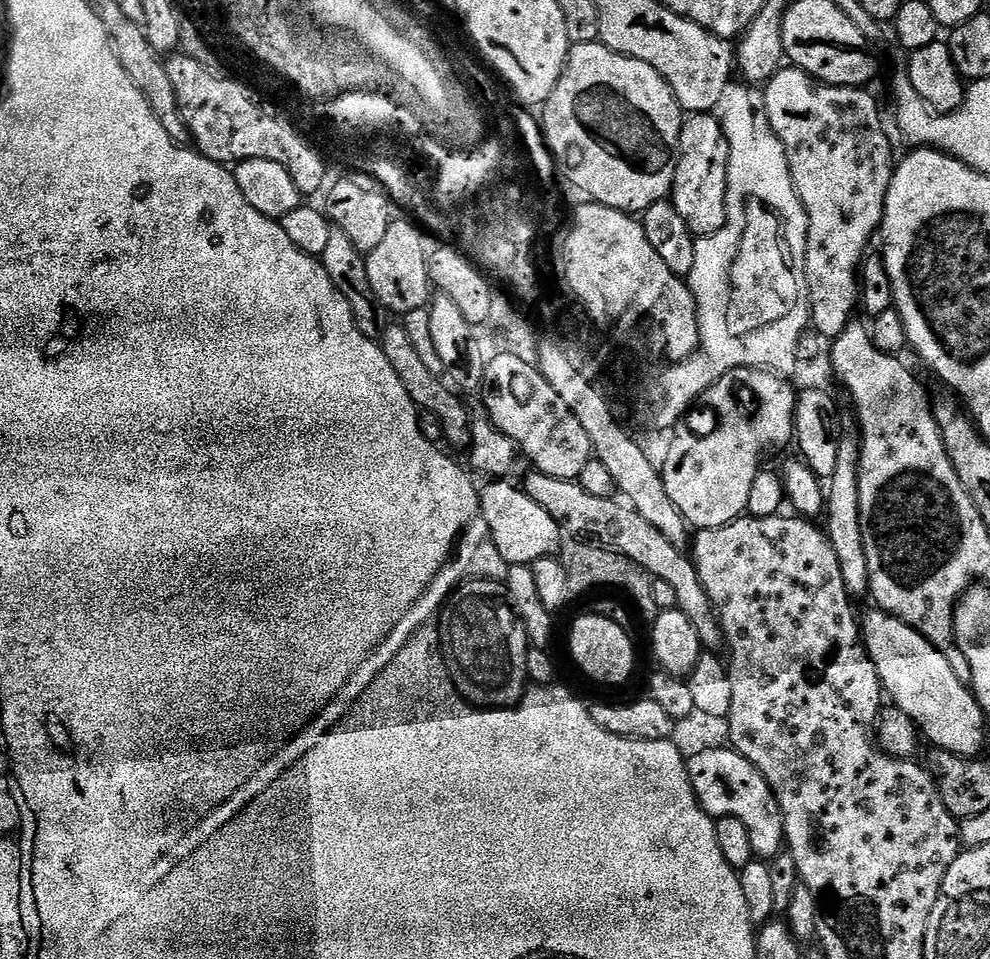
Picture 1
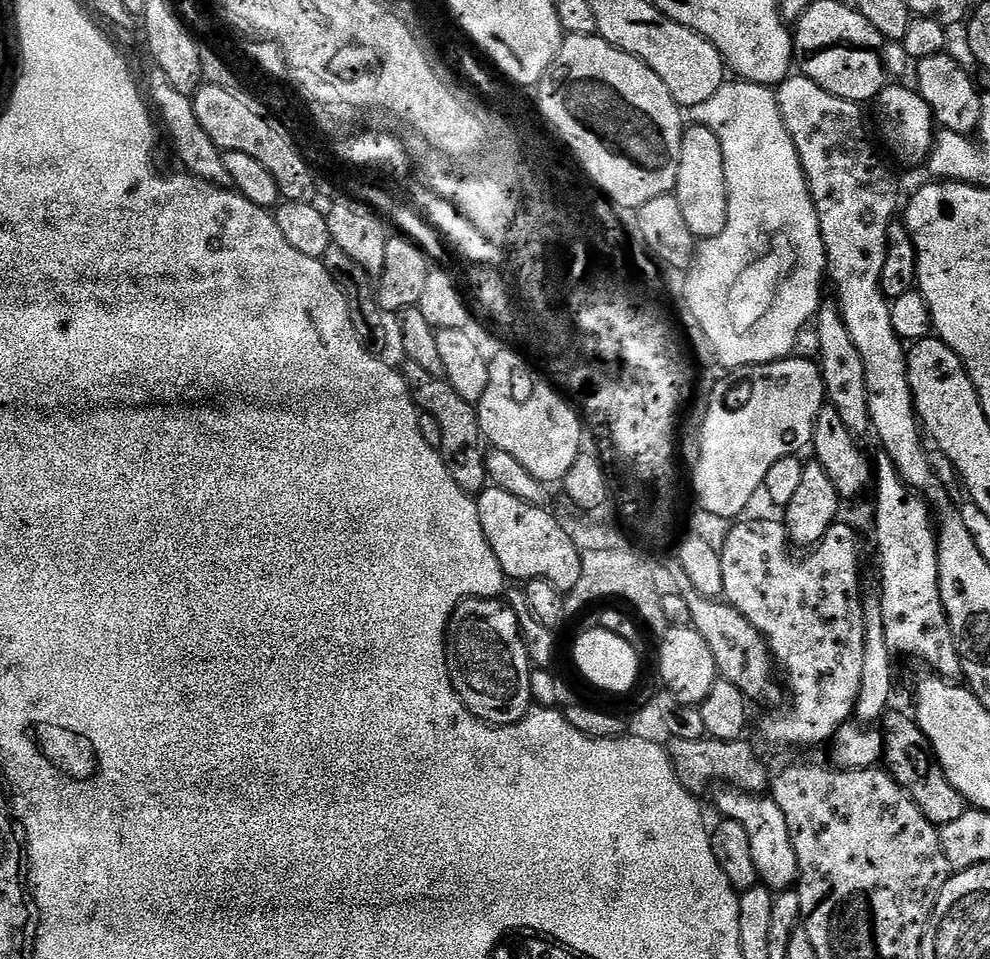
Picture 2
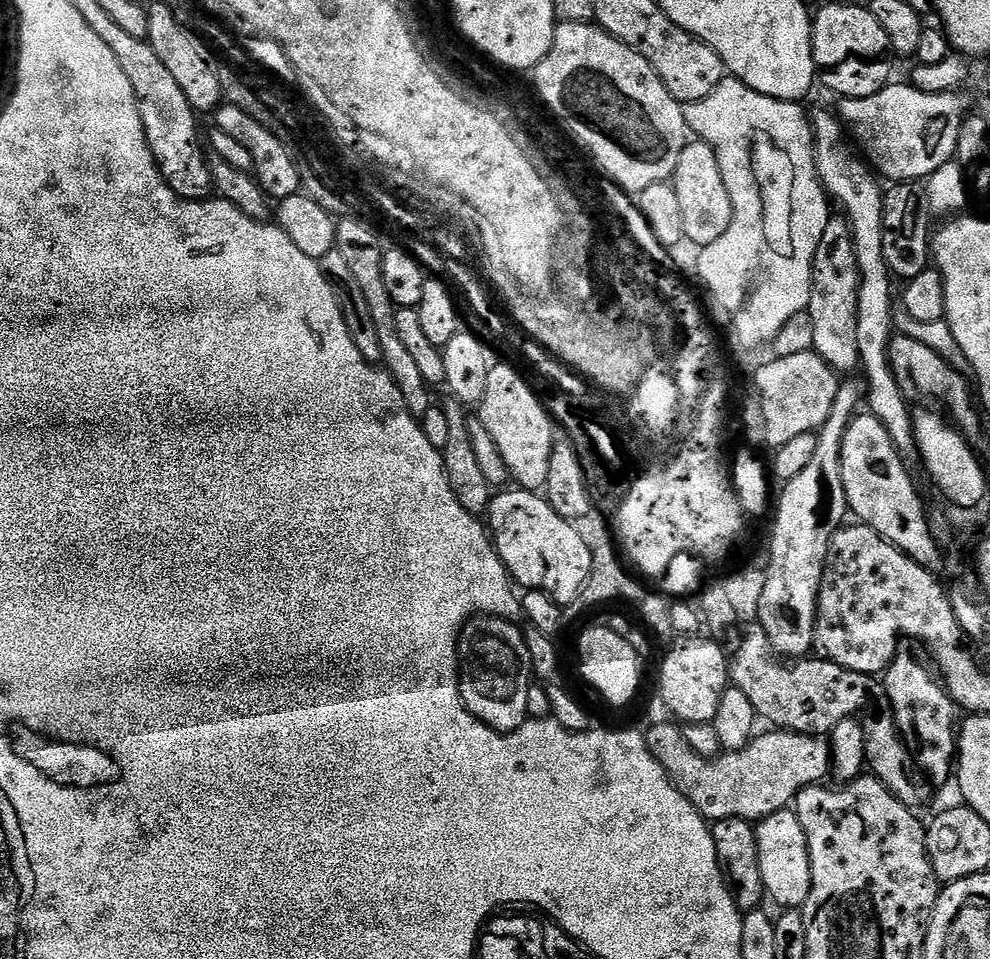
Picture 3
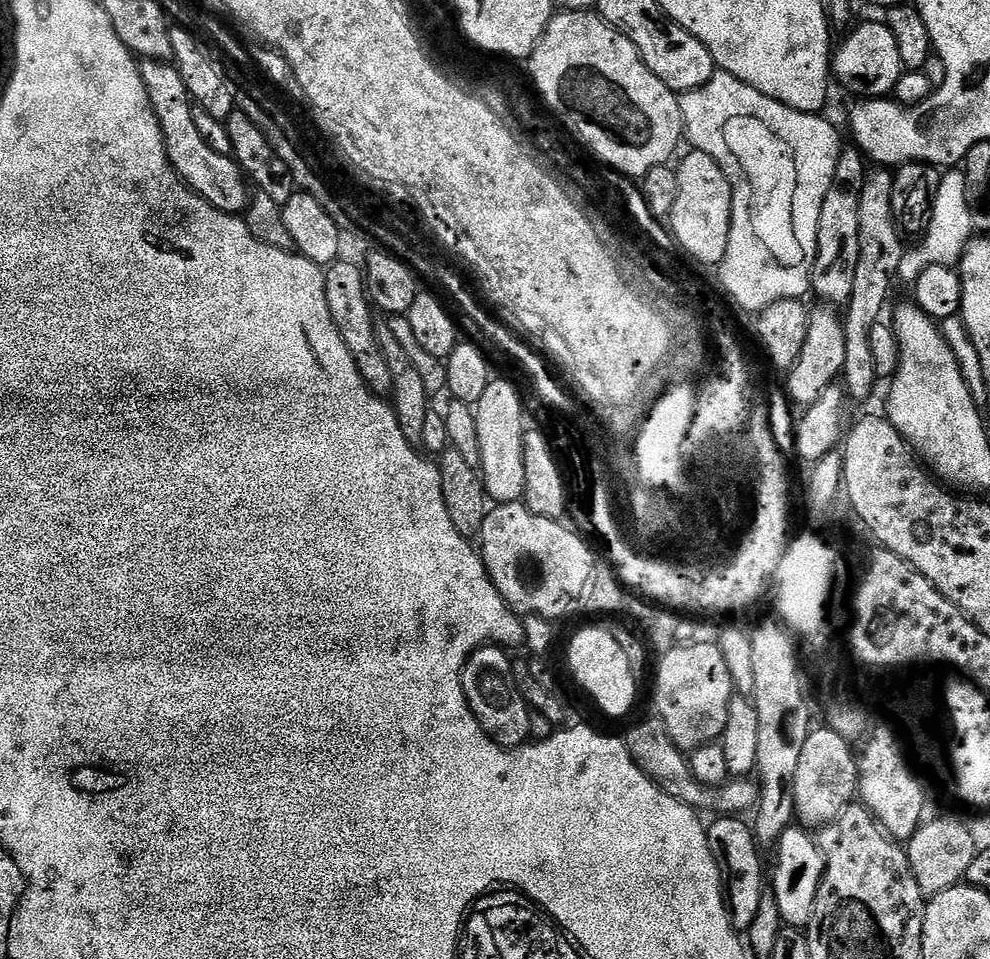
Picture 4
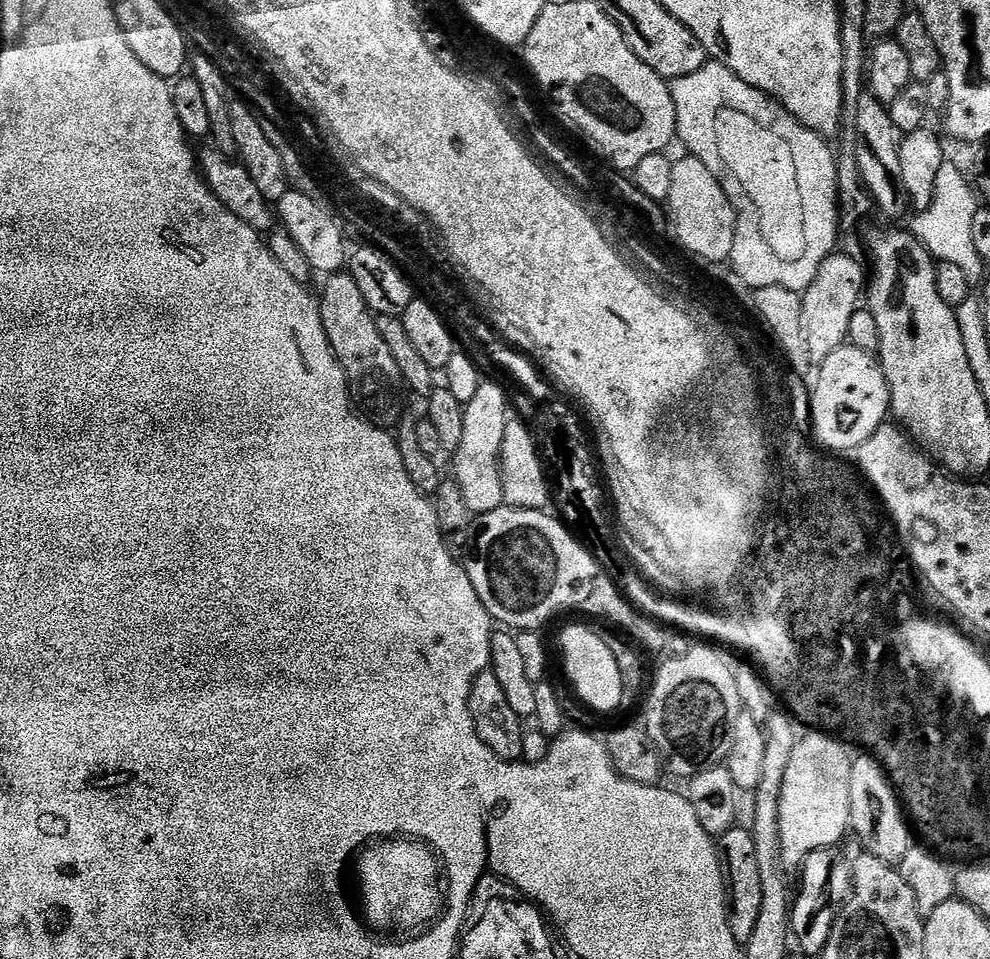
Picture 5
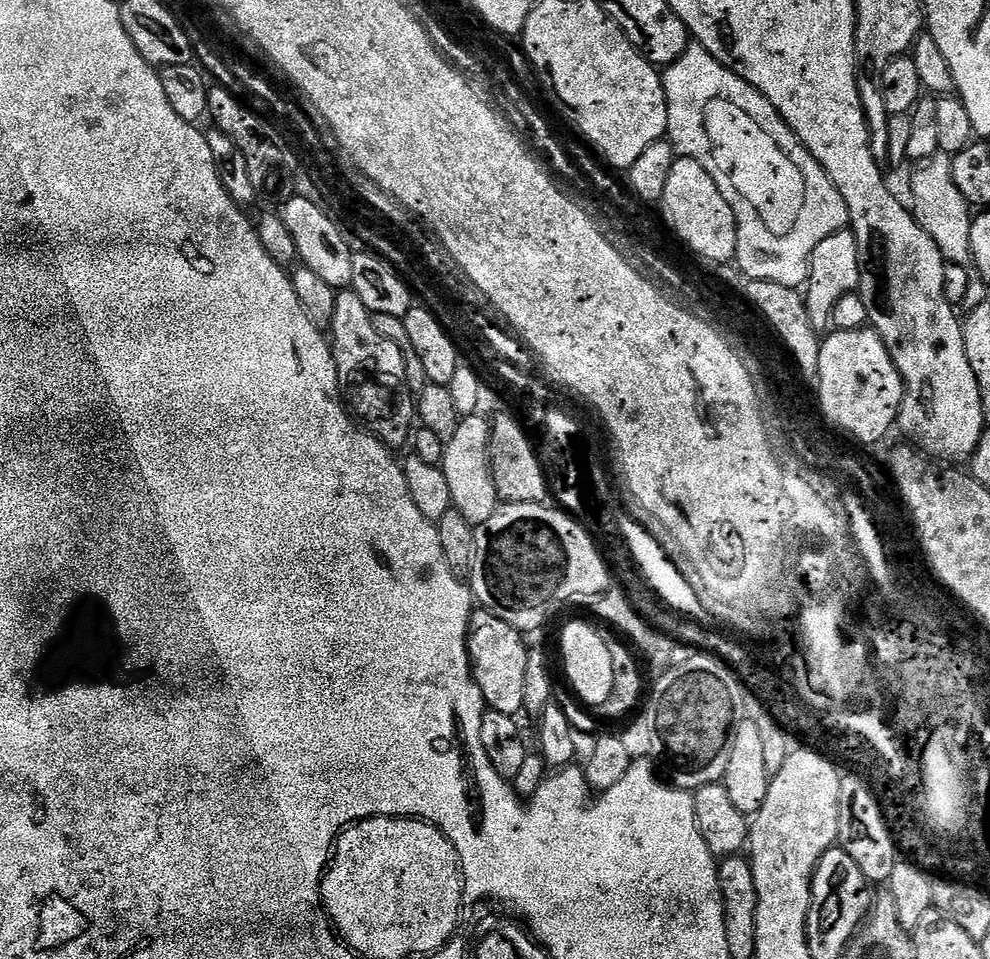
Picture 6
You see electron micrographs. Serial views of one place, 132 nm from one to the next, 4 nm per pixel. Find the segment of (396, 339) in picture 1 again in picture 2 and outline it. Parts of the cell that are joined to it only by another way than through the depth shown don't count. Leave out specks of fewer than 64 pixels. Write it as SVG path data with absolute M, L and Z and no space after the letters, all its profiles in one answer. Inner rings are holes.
M411 362L405 363L405 365L405 368L402 368L402 375L408 383L408 389L412 391L412 400L415 402L417 409L432 416L434 422L438 422L438 427L442 429L442 442L438 451L440 457L444 459L446 470L450 470L450 478L454 478L454 482L458 482L458 486L462 486L462 490L466 493L479 494L483 492L489 483L489 479L486 462L484 461L486 441L484 435L480 432L480 419L476 413L477 405L466 402L466 398L462 398L462 394L458 394L458 390L454 390L454 386L450 386L443 376L430 374L426 370L422 370L422 366Z

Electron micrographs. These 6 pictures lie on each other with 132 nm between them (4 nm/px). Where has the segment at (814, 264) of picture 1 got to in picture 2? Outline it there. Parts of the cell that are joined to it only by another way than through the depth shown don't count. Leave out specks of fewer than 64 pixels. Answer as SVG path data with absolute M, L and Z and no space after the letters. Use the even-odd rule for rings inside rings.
M803 74L789 75L788 79L779 85L778 99L784 125L798 150L804 176L808 179L808 189L813 202L816 203L824 253L828 259L826 272L830 277L830 284L836 287L835 299L840 305L846 330L850 330L850 338L854 338L854 346L858 346L858 354L862 354L862 366L866 366L868 409L874 436L876 432L881 446L884 447L883 455L892 459L896 475L901 476L909 488L923 494L933 505L944 504L948 496L940 489L940 480L928 461L927 450L924 449L922 424L916 415L916 403L908 381L906 344L898 338L898 334L894 334L894 322L890 322L892 306L880 288L883 263L886 262L888 227L893 223L892 215L895 214L896 203L900 200L896 176L888 169L887 162L880 157L881 145L877 137L872 137L864 125L865 109L861 105L822 90L822 86L818 86Z

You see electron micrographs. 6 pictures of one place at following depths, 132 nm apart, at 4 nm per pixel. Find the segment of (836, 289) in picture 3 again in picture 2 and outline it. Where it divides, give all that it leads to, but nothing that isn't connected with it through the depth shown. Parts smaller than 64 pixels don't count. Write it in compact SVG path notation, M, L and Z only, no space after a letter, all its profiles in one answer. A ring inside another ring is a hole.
M836 302L821 303L819 312L814 317L818 330L818 346L820 354L818 363L824 379L826 400L836 409L842 422L848 427L853 437L869 435L872 419L868 409L868 391L866 390L866 366L862 366L862 354L858 354L858 346L854 346L854 338L850 338L850 330L846 330L846 322L840 313L840 305Z

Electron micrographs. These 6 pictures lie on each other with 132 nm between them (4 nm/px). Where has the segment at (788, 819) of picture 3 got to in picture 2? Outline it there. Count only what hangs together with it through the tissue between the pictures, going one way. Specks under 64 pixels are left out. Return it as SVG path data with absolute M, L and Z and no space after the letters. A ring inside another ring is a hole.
M731 786L720 791L724 792L716 796L716 808L721 812L719 815L742 822L742 826L746 826L746 834L750 834L750 851L754 854L754 866L758 866L759 883L776 894L789 891L797 883L800 867L786 814L782 814L775 800L767 795L741 792Z

